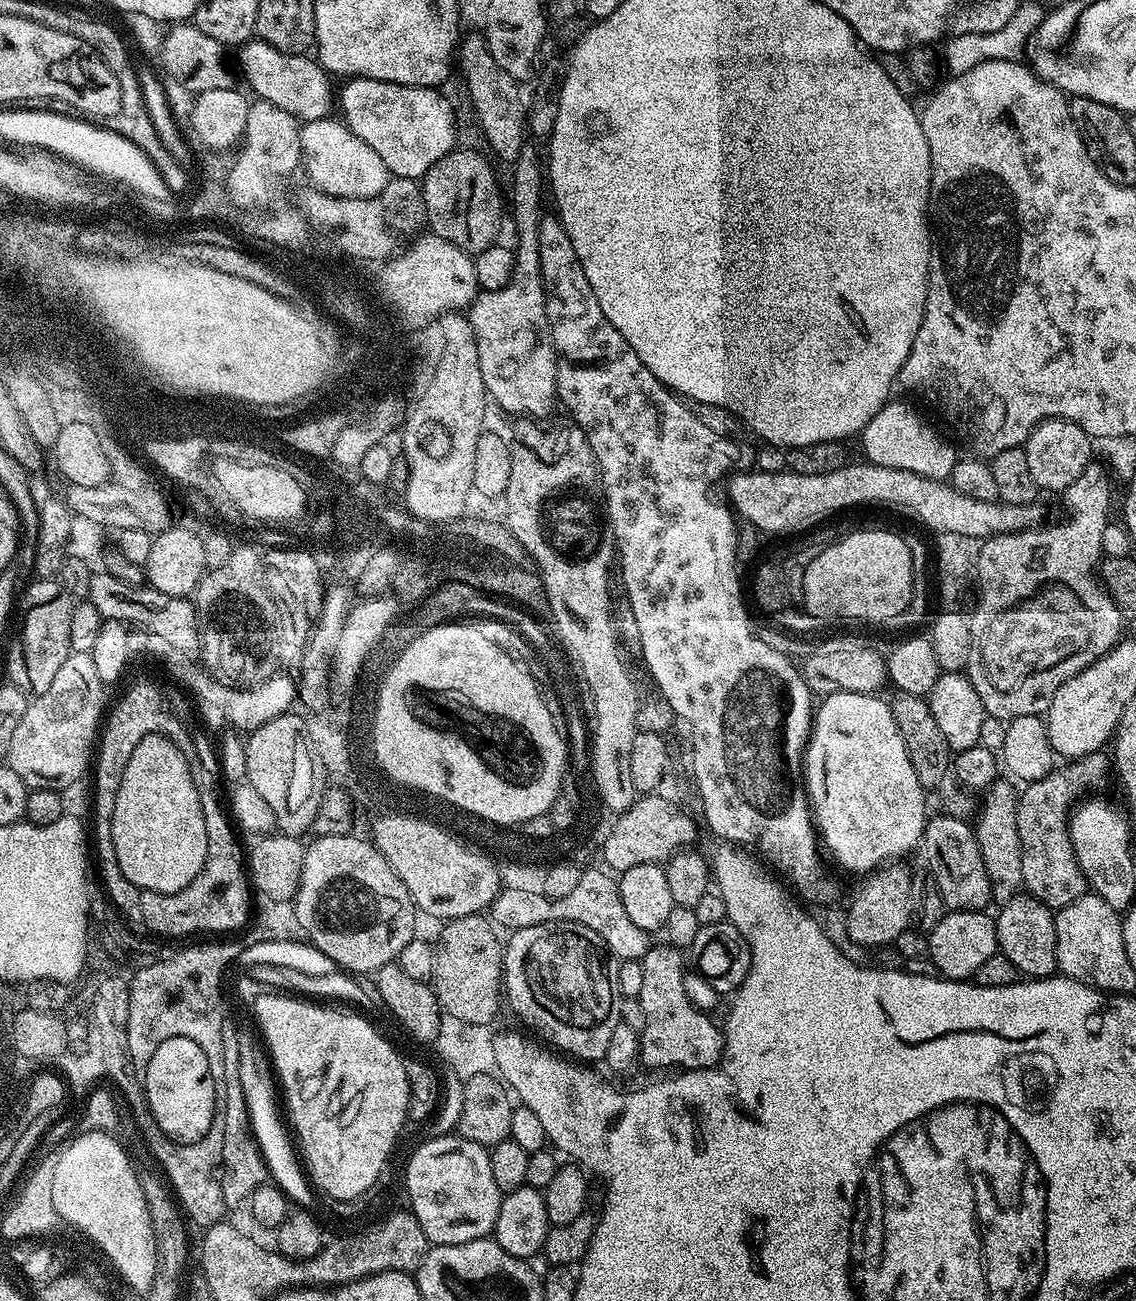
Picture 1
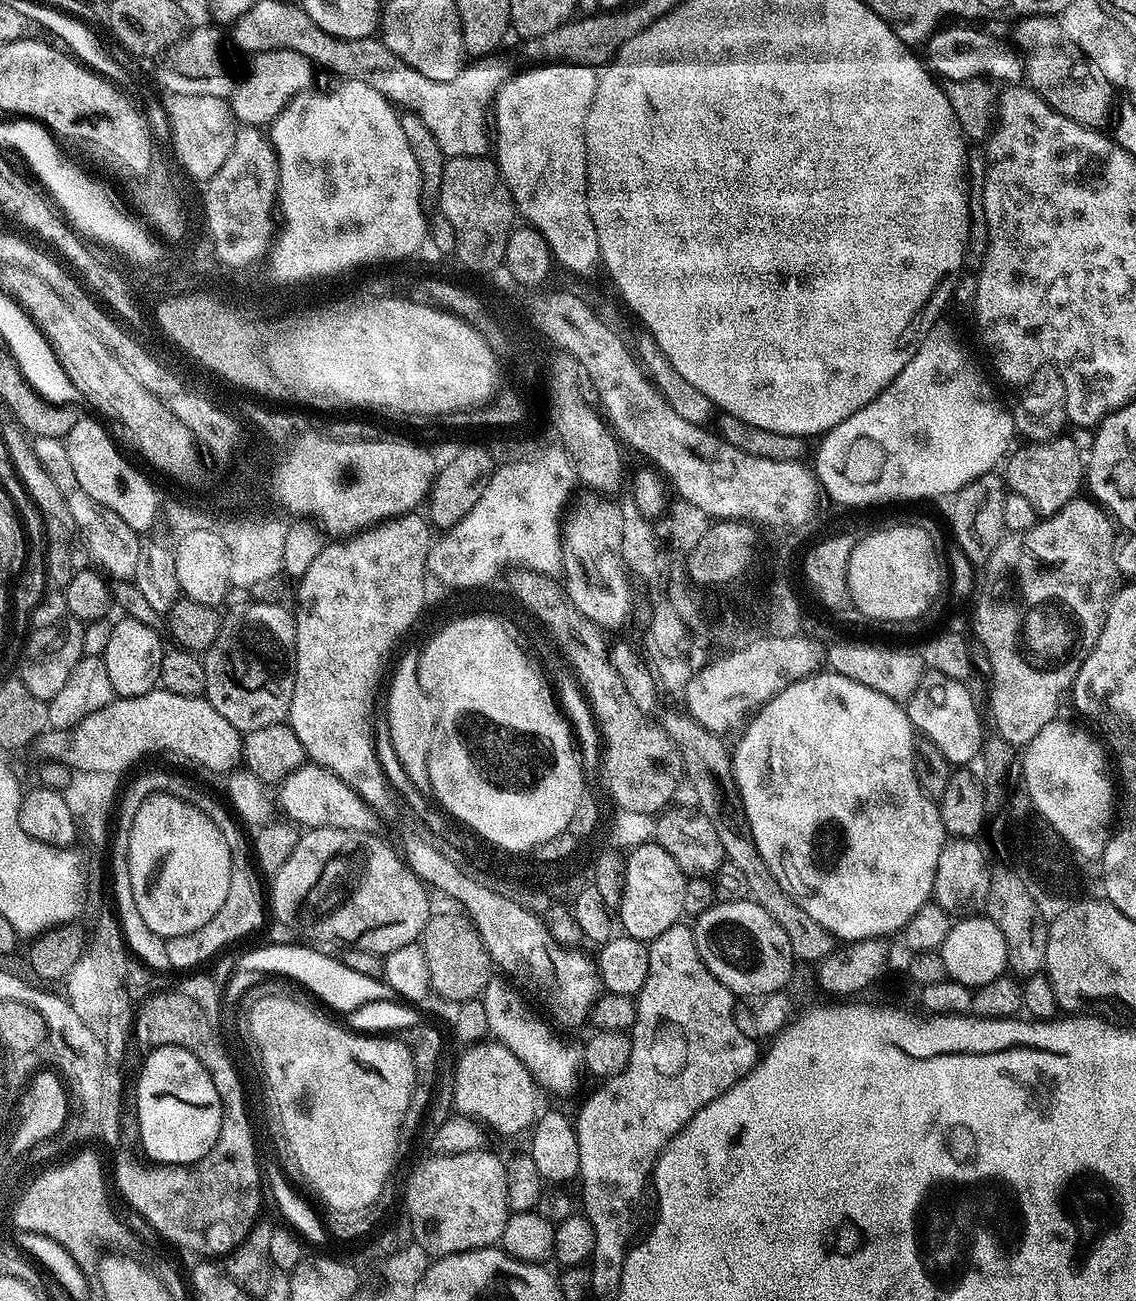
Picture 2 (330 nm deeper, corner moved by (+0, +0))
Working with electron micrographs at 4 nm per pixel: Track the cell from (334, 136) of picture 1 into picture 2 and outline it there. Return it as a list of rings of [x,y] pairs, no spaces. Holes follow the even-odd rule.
[[[344,78],[336,82],[329,92],[315,92],[315,90],[299,92],[272,121],[270,139],[276,151],[280,171],[278,216],[286,219],[288,225],[284,227],[279,243],[270,244],[270,251],[266,257],[269,277],[280,280],[299,280],[300,277],[336,272],[337,268],[348,268],[348,265],[358,264],[361,261],[376,260],[379,257],[403,256],[405,252],[411,252],[420,243],[420,237],[424,235],[424,226],[419,213],[426,207],[423,196],[423,178],[420,176],[418,160],[414,158],[414,153],[406,140],[405,131],[402,130],[400,112],[387,98],[378,94],[378,90],[366,86],[366,82]]]

